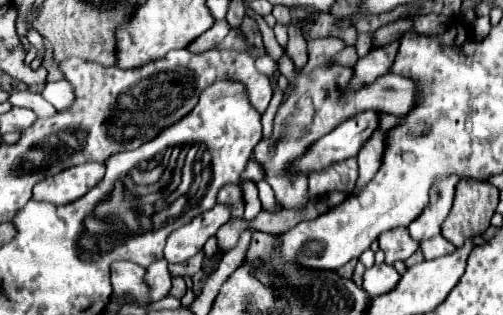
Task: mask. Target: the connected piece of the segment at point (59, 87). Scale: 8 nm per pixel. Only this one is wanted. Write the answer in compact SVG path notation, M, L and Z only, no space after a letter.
M58 80L58 82L48 82L42 96L56 108L56 110L66 110L74 104L76 96L74 96L74 86L66 80Z

